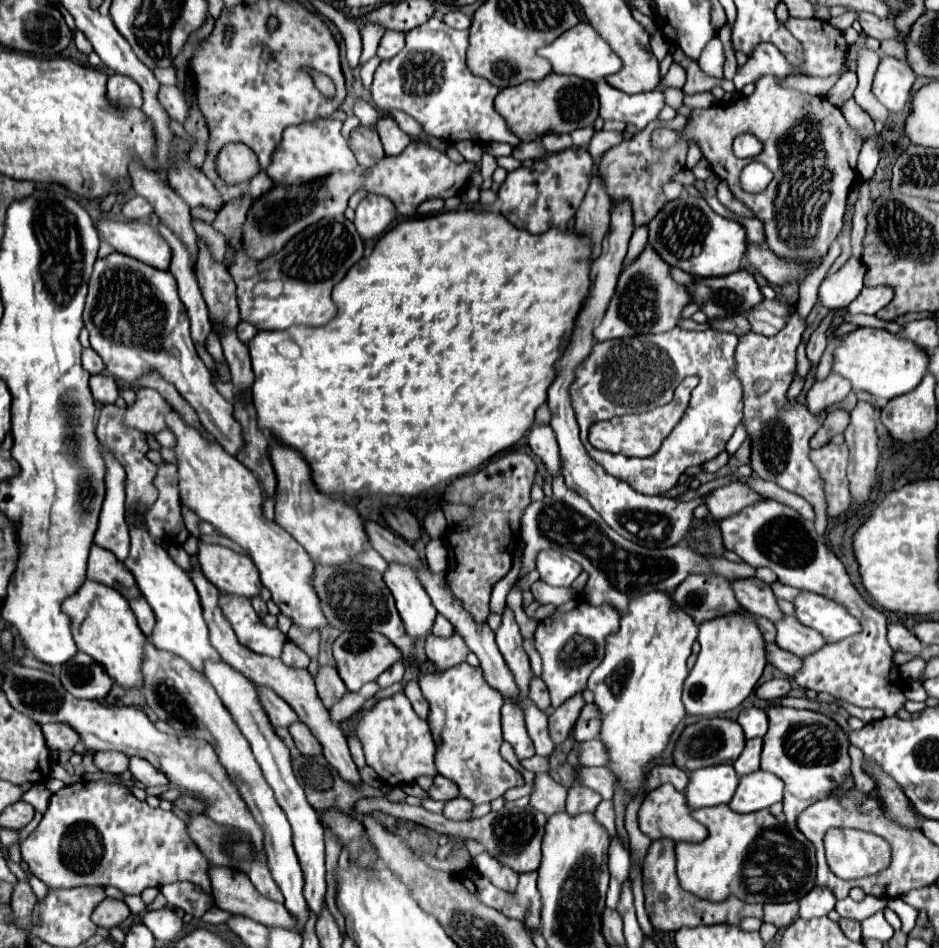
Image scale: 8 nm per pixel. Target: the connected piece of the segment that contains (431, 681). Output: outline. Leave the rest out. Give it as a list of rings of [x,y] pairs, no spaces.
[[[458,663],[444,673],[420,673],[418,683],[430,705],[428,723],[438,743],[438,773],[452,779],[460,787],[462,797],[480,805],[502,797],[512,787],[524,785],[522,773],[508,765],[500,755],[500,745],[504,741],[500,709],[504,699],[484,681],[480,667]]]

